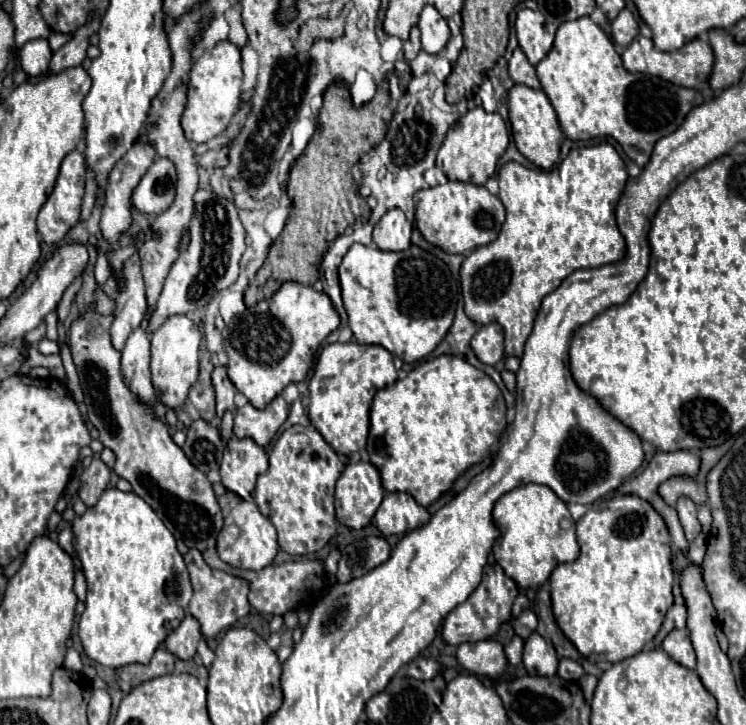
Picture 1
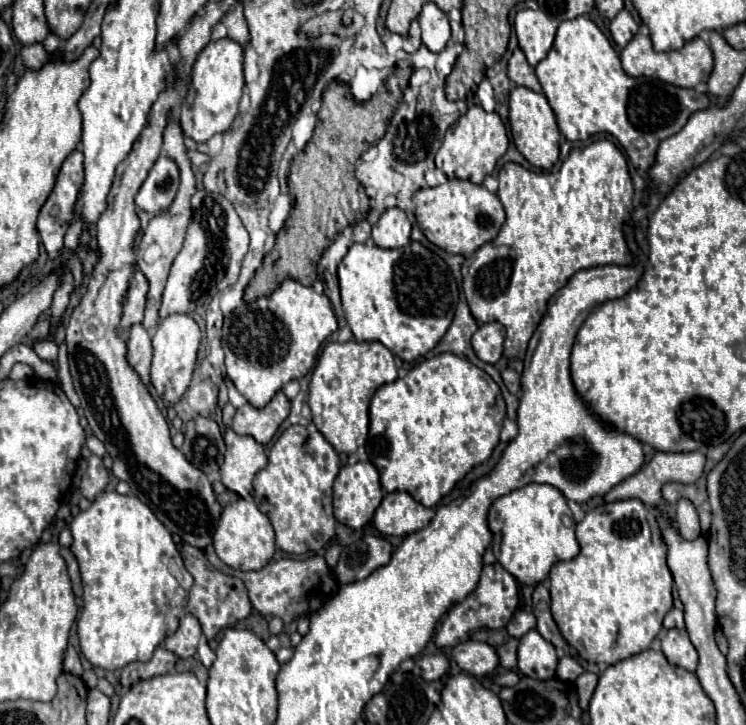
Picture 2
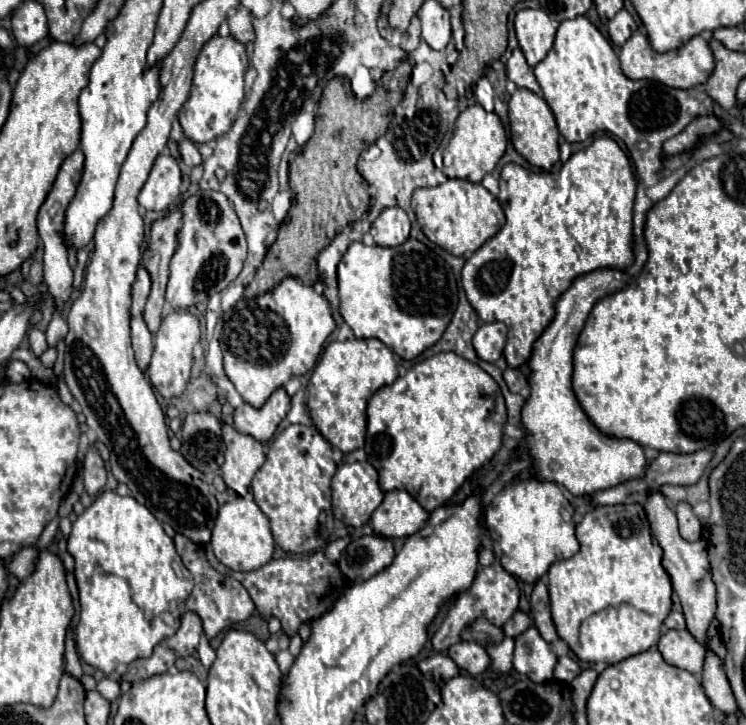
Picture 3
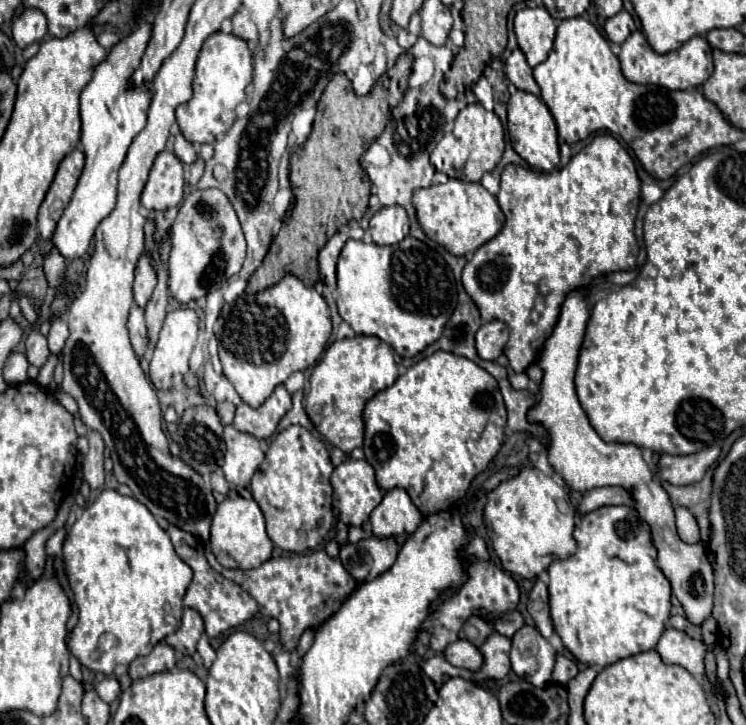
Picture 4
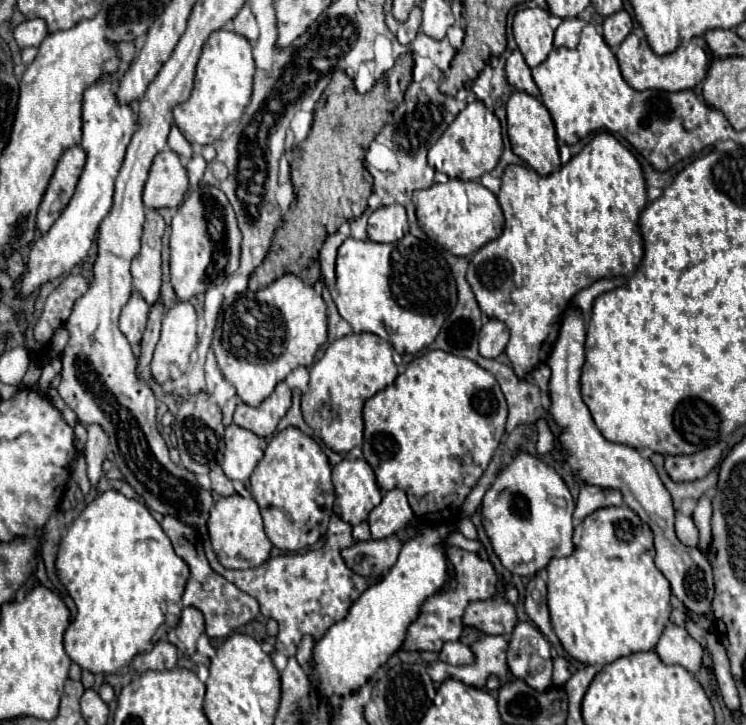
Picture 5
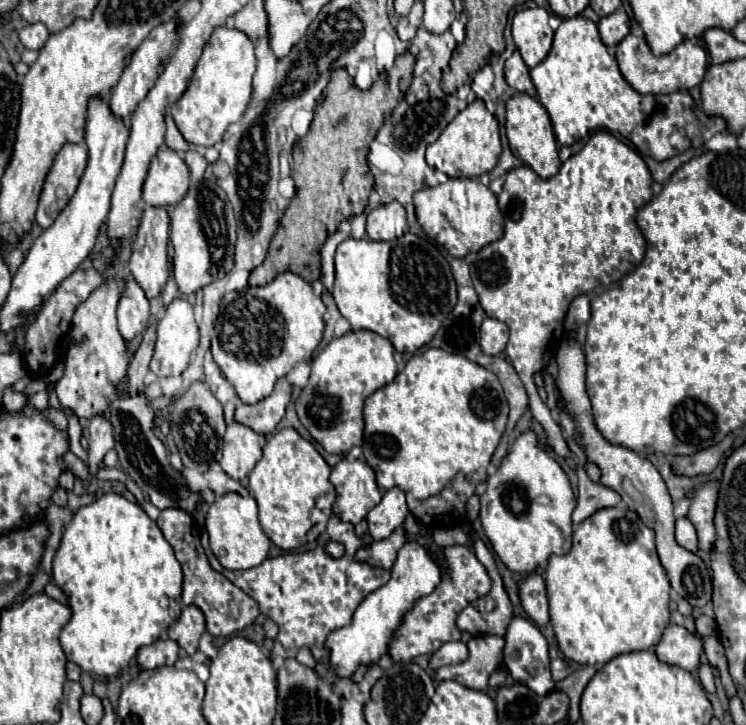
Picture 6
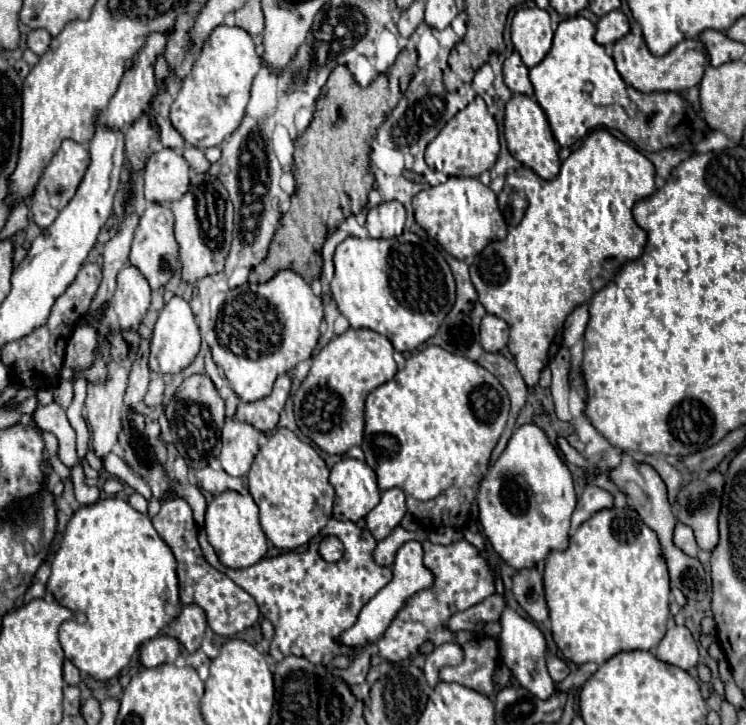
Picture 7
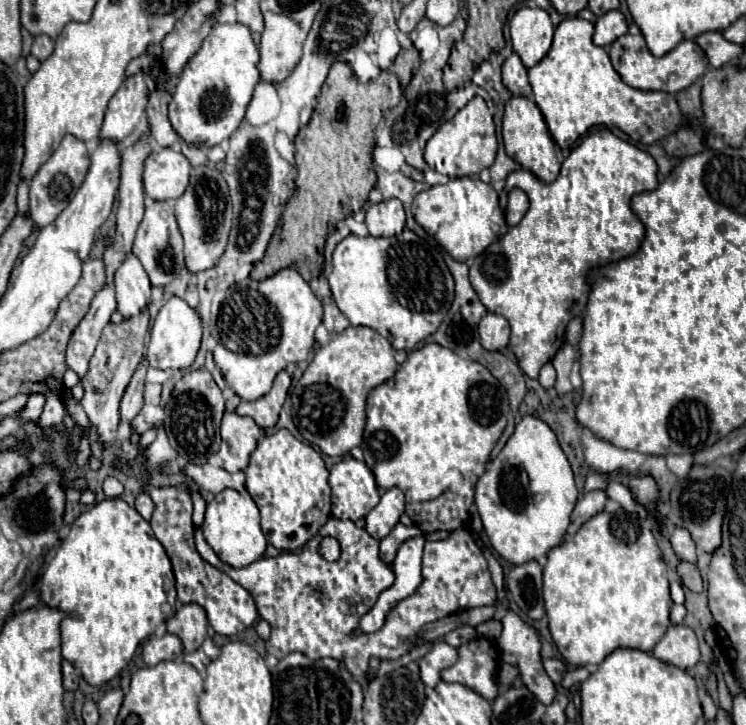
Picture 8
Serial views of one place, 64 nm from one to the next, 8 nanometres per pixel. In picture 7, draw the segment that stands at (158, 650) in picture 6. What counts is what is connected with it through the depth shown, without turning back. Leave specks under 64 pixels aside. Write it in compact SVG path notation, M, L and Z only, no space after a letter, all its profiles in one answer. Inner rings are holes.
M158 636L140 648L140 662L146 668L156 668L166 662L174 664L178 656L180 656L180 644L176 642L176 638L170 636Z

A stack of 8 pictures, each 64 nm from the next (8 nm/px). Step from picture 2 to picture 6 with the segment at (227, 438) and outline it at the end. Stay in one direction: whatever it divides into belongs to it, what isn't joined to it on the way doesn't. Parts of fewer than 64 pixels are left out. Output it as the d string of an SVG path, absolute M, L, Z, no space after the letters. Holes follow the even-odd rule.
M232 422L226 428L222 442L222 470L234 480L246 480L256 462L262 458L260 436L248 426Z

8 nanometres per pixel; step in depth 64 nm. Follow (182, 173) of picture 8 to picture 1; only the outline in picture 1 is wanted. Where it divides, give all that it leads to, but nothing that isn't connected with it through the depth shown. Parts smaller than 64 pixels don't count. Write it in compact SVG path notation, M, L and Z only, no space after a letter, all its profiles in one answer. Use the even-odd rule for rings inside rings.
M156 158L132 194L132 206L148 216L158 216L174 202L176 170L168 158Z

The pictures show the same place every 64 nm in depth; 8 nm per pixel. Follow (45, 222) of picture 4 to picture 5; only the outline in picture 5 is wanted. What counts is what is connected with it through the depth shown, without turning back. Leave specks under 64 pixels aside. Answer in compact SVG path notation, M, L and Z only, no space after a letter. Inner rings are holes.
M82 146L68 148L60 156L60 160L56 164L56 170L54 170L54 176L52 176L48 188L46 188L44 200L38 208L36 226L42 234L46 234L50 230L50 226L58 220L60 212L70 202L70 198L74 194L74 188L78 184L78 178L82 174L82 168L84 168L84 160L86 160L86 154L84 154Z

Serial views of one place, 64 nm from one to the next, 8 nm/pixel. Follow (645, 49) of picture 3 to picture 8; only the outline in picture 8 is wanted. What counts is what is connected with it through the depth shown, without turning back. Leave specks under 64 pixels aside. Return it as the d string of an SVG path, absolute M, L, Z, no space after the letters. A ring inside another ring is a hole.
M624 34L616 42L612 42L610 60L614 64L614 70L620 74L620 78L628 86L638 88L638 90L662 90L662 92L670 92L670 94L676 94L676 92L692 86L698 78L702 78L702 74L708 68L706 60L704 60L704 52L694 40L682 40L674 50L670 50L668 54L658 58L648 52L648 46L646 46L642 34L638 34L638 36Z

